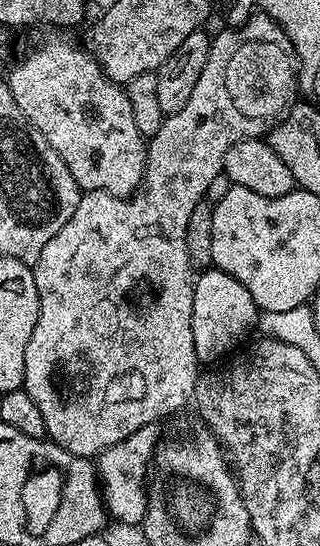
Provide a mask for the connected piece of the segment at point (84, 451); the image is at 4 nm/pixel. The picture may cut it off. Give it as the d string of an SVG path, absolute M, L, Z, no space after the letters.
M251 16L241 24L231 25L230 30L222 30L216 33L210 39L210 51L208 52L208 60L204 60L204 72L200 72L200 80L196 80L196 88L192 88L192 96L188 96L188 104L184 104L184 108L180 108L180 112L175 114L167 114L162 119L162 127L160 132L156 132L154 137L149 139L146 148L146 175L142 178L141 187L134 191L128 198L117 198L103 190L91 190L83 193L79 197L76 204L76 212L72 212L72 216L68 219L68 224L64 224L64 228L60 228L60 232L56 232L56 236L52 236L52 240L48 240L48 244L44 247L44 252L40 252L40 256L34 263L32 269L34 271L34 279L36 280L36 292L38 293L38 319L36 320L36 328L32 328L32 340L28 340L28 348L24 352L24 376L22 377L24 388L28 392L28 396L32 396L32 400L36 400L36 405L40 407L40 412L44 416L44 428L46 429L46 438L56 443L60 448L64 448L68 452L72 452L81 458L93 459L99 452L108 449L112 444L120 444L120 440L124 440L128 436L132 436L132 432L136 432L136 428L144 428L144 424L152 424L153 422L161 423L162 418L166 418L169 414L174 414L177 410L182 410L185 406L191 405L194 389L196 388L196 380L200 373L200 361L197 358L195 345L193 344L192 332L192 306L193 306L193 290L196 279L195 271L190 265L190 257L188 256L188 244L186 243L186 233L188 232L188 216L192 216L192 208L196 208L196 204L200 204L208 192L208 184L212 184L212 180L216 180L218 174L223 173L222 161L228 152L228 148L232 148L232 144L236 144L245 138L262 138L269 135L274 129L276 123L289 111L292 103L296 98L298 90L298 58L294 55L294 45L292 40L288 40L285 34L275 22L265 16Z

